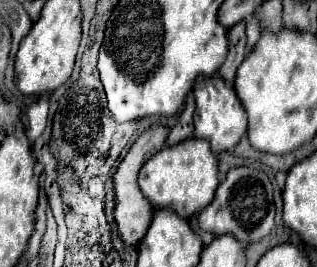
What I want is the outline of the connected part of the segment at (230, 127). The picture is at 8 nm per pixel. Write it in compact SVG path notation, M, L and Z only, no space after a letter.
M199 78L195 88L195 102L197 102L197 110L195 110L195 138L203 138L211 144L211 152L219 154L219 152L227 152L231 148L237 146L237 142L245 136L247 132L247 112L241 104L241 100L237 98L237 92L233 86L229 86L225 80L217 80L217 78Z

